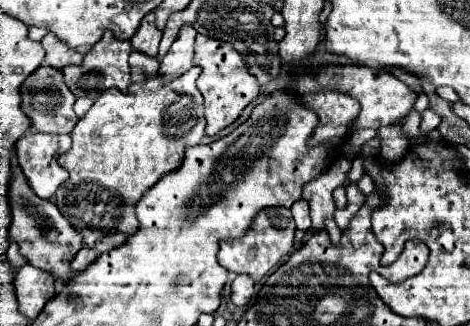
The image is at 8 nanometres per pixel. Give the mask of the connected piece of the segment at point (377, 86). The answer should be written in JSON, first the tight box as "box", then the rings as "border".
{"box":[315,66,417,132],"border":[[[321,66],[315,74],[315,80],[321,86],[337,88],[339,92],[355,98],[361,104],[359,116],[349,124],[349,132],[359,132],[365,128],[379,130],[383,126],[399,124],[413,110],[413,104],[417,100],[415,92],[407,84],[403,84],[395,74],[367,66]]]}

